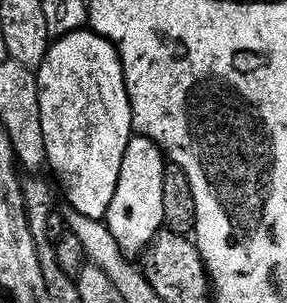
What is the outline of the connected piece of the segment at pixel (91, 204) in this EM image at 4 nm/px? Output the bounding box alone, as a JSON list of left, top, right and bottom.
[36,31,135,222]

